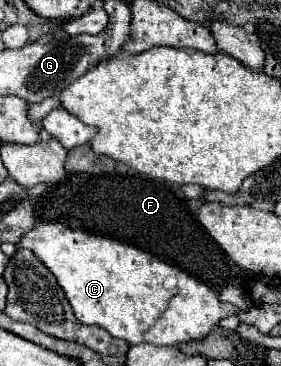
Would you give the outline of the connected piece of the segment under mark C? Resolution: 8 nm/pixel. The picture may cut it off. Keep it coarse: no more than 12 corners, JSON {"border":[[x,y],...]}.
{"border":[[40,222],[16,248],[82,324],[176,346],[238,312],[154,254]]}

